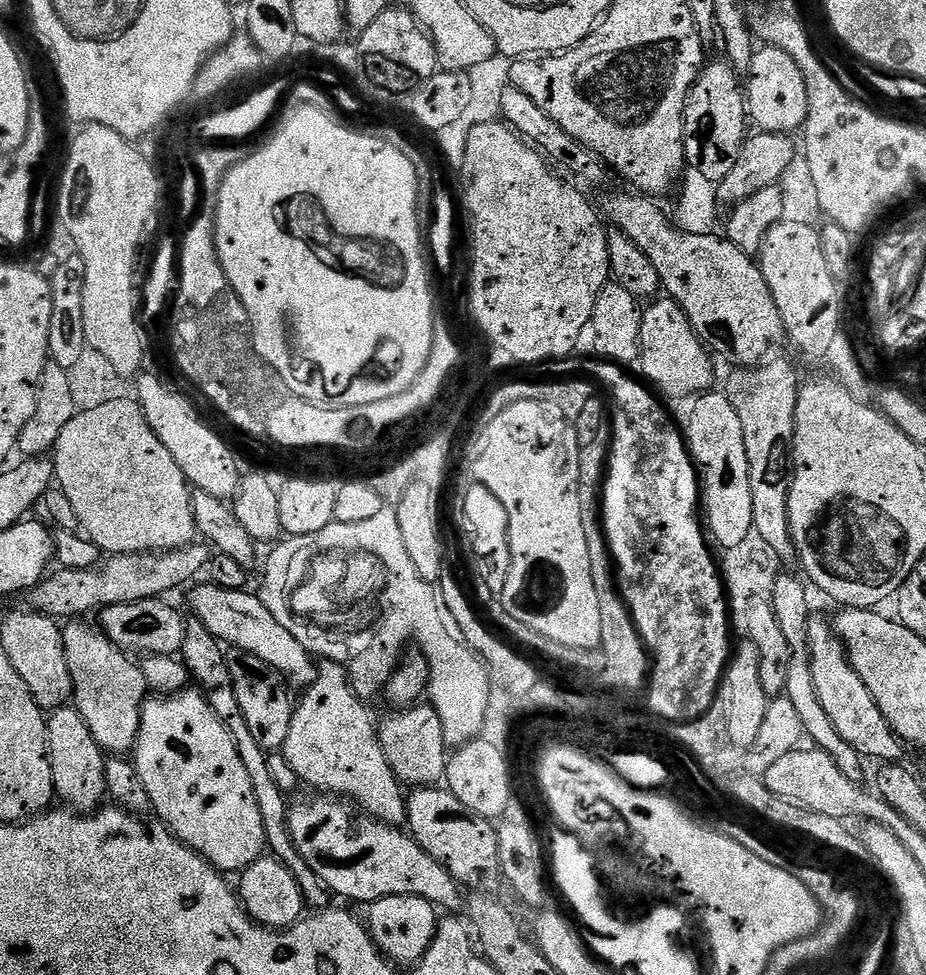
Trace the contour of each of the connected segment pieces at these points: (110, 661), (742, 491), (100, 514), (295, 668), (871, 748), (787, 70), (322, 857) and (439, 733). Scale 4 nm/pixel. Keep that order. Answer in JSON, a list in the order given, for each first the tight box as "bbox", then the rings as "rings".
[{"bbox":[63,622,149,754],"rings":[[[68,622],[63,625],[64,653],[70,666],[72,687],[74,689],[74,706],[82,714],[86,726],[90,726],[90,734],[98,742],[98,746],[108,754],[128,754],[135,749],[136,739],[140,733],[140,709],[143,708],[149,695],[148,683],[144,677],[144,669],[136,664],[129,653],[114,646],[99,627],[92,628],[88,622]]]},{"bbox":[686,390,754,550],"rings":[[[709,390],[697,395],[692,402],[686,447],[698,469],[698,480],[702,485],[702,512],[708,515],[707,531],[710,536],[712,531],[721,549],[727,550],[738,546],[753,530],[754,502],[750,494],[750,466],[746,458],[746,438],[742,438],[742,421],[723,391]]]},{"bbox":[54,398,198,553],"rings":[[[121,398],[114,402],[106,402],[106,406],[94,406],[94,410],[77,411],[76,417],[69,422],[66,430],[62,430],[54,449],[54,480],[59,491],[64,492],[66,498],[70,498],[70,506],[74,506],[76,522],[82,529],[83,535],[91,540],[101,553],[173,552],[175,548],[184,548],[197,539],[198,533],[192,513],[192,492],[189,482],[182,474],[178,462],[174,462],[174,458],[170,458],[170,450],[166,450],[166,446],[162,446],[162,442],[158,442],[158,434],[154,434],[154,430],[150,430],[144,417],[144,410],[135,399]]]},{"bbox":[188,582,317,690],"rings":[[[211,582],[199,584],[191,589],[193,592],[188,596],[191,615],[200,620],[202,626],[206,626],[206,630],[210,630],[210,634],[214,634],[221,645],[249,652],[275,669],[293,689],[303,690],[316,681],[317,665],[312,653],[304,649],[302,642],[298,642],[298,638],[294,638],[294,634],[290,634],[282,622],[278,622],[274,613],[266,610],[259,595],[252,593],[251,596],[248,590],[226,590]]]},{"bbox":[808,614,906,764],"rings":[[[816,614],[808,621],[808,636],[814,690],[838,736],[850,744],[862,758],[880,758],[886,764],[899,763],[906,751],[905,745],[886,722],[882,710],[878,710],[878,702],[874,702],[862,678],[858,678],[835,627]]]},{"bbox":[746,46,808,133],"rings":[[[760,46],[755,49],[746,75],[746,112],[761,133],[799,133],[808,117],[806,78],[786,50]]]},{"bbox":[288,797,466,914],"rings":[[[313,797],[289,807],[288,831],[303,860],[333,895],[362,904],[382,897],[412,895],[426,897],[452,914],[465,909],[466,900],[457,881],[409,833],[366,814],[355,816],[341,799]]]},{"bbox":[378,706,450,790],"rings":[[[431,706],[404,708],[386,717],[384,721],[379,721],[378,735],[382,754],[386,754],[386,762],[390,762],[390,770],[394,770],[401,785],[415,790],[439,785],[444,780],[450,755],[450,747],[444,741],[445,733],[442,719]]]}]

